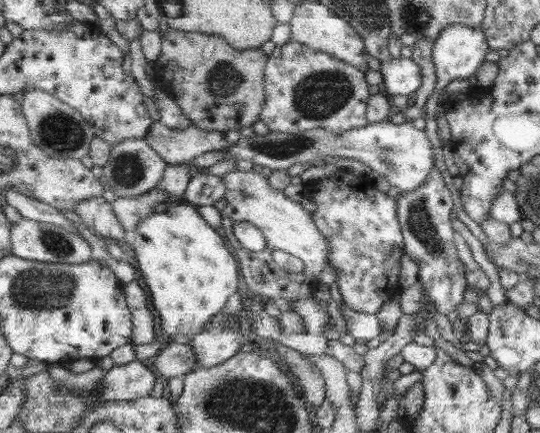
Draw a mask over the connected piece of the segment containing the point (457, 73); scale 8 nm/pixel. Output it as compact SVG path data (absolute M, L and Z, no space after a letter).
M459 23L449 25L448 28L445 28L444 33L441 33L441 35L435 40L434 63L437 67L437 87L433 89L431 97L429 97L429 99L427 99L427 103L425 103L426 116L420 123L423 131L425 131L425 133L427 133L427 137L429 137L429 141L431 141L433 149L435 149L435 166L439 169L439 173L443 175L443 179L445 179L445 183L447 183L447 189L451 191L451 197L453 197L453 211L451 212L455 214L456 218L467 227L473 236L477 238L485 253L487 251L486 249L487 244L489 244L489 240L481 230L480 226L464 211L460 191L453 186L452 176L447 171L441 150L441 141L438 136L438 124L436 122L435 111L437 111L438 107L437 99L443 92L443 88L447 87L449 83L455 81L456 79L467 80L468 77L471 77L471 75L475 75L477 71L479 71L479 67L485 63L485 57L487 57L487 53L489 53L490 50L491 48L488 42L488 37L481 28L474 28Z

